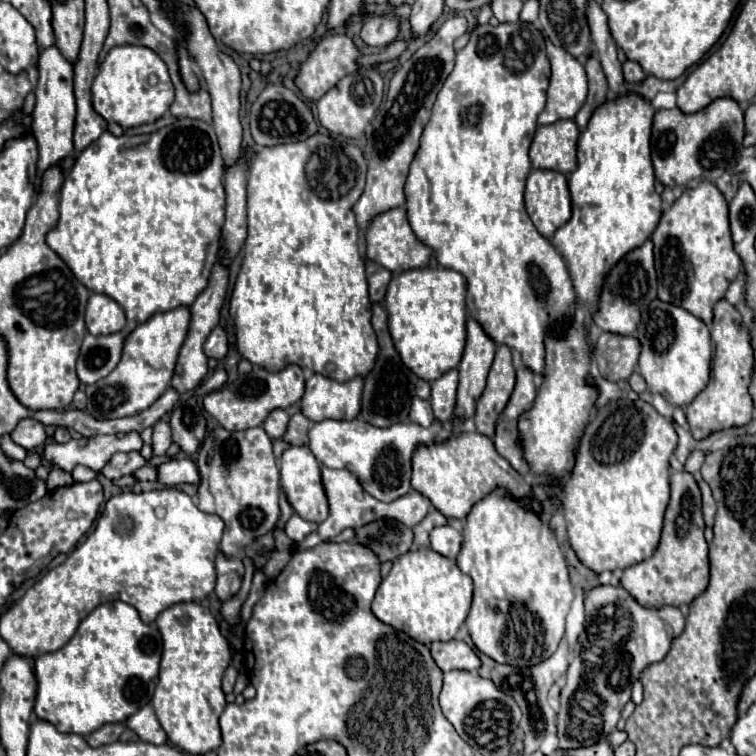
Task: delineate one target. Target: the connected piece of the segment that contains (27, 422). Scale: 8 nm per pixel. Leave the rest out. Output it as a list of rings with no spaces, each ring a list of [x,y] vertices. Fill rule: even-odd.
[[[33,416],[23,418],[17,428],[11,432],[11,438],[15,444],[23,446],[25,450],[43,446],[47,442],[47,432],[45,432],[45,424],[41,424],[39,420],[35,420]]]

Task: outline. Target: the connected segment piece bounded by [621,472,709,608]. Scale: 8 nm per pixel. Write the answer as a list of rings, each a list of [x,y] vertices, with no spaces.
[[[687,472],[671,474],[671,500],[663,520],[663,532],[657,550],[649,560],[633,564],[623,570],[621,586],[643,606],[683,606],[691,604],[709,584],[709,562],[707,542],[703,538],[703,514],[701,514],[701,492],[693,476]]]

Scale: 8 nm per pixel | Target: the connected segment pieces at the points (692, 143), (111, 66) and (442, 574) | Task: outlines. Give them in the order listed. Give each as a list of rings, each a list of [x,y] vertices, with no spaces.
[[[733,98],[713,100],[695,114],[683,114],[679,108],[659,110],[653,120],[651,136],[655,178],[667,188],[685,188],[691,180],[717,180],[725,170],[731,172],[737,164],[743,134],[743,110]]]
[[[117,46],[99,64],[99,74],[91,86],[93,108],[107,120],[123,128],[151,124],[161,118],[173,102],[173,84],[165,62],[149,48]]]
[[[431,548],[409,550],[393,562],[389,576],[381,582],[375,600],[373,614],[395,630],[405,632],[417,642],[431,644],[435,640],[453,640],[461,624],[465,622],[473,598],[473,582],[463,574],[457,564]]]

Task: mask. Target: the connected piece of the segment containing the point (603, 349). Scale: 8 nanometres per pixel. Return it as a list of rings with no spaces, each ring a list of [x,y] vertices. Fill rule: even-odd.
[[[603,332],[595,344],[595,362],[603,378],[611,382],[627,380],[639,358],[641,344],[637,338],[631,336],[619,336],[619,334],[609,334]]]

